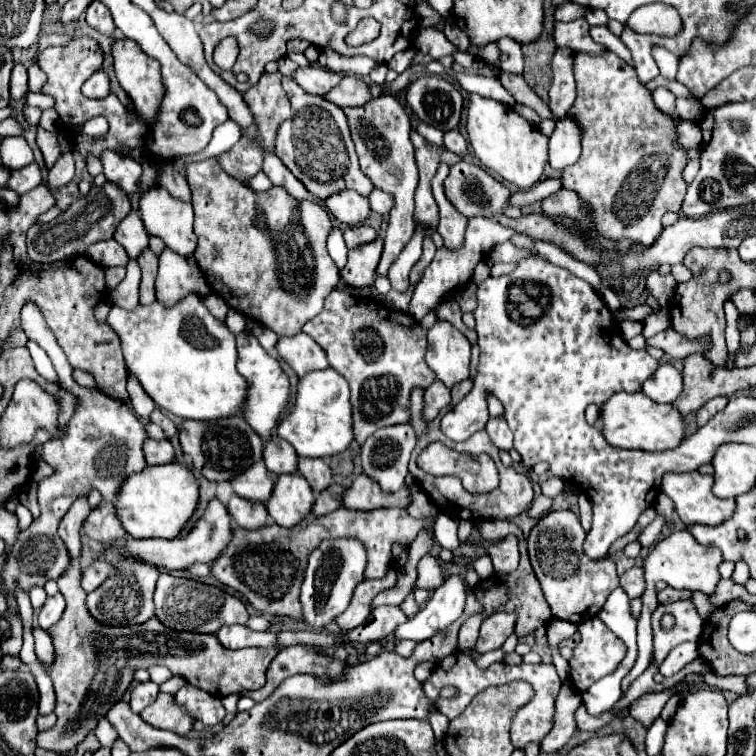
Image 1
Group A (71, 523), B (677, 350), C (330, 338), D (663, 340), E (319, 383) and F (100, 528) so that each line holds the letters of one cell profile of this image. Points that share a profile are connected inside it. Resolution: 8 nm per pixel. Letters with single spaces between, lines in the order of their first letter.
A
B D
C
E
F

